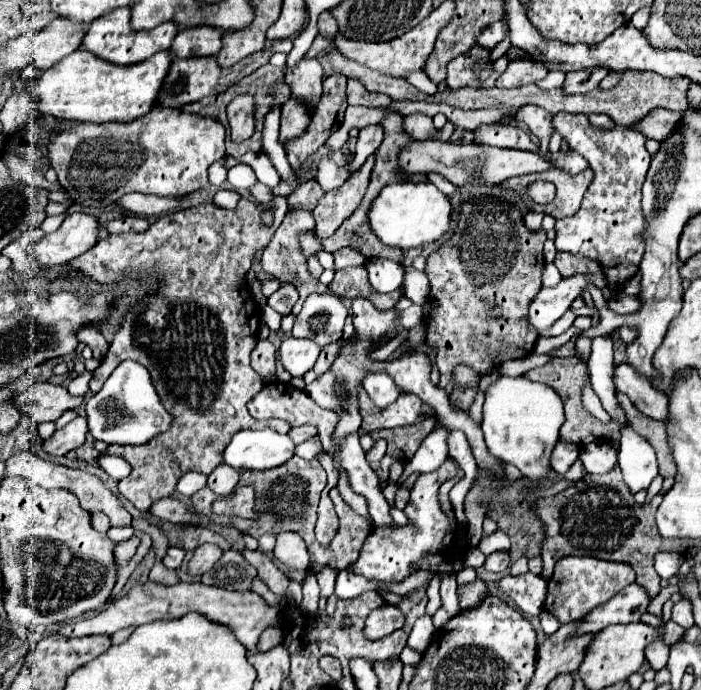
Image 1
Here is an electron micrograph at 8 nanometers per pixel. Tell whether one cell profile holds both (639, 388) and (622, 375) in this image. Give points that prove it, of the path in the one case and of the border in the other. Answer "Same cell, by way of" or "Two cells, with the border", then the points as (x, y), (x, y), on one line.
Same cell, by way of (631, 382)

